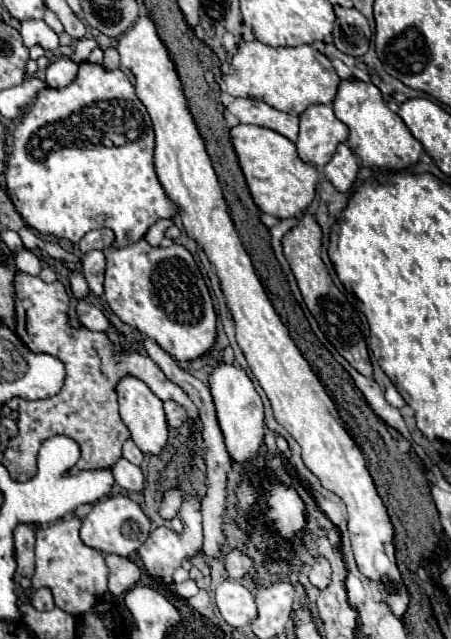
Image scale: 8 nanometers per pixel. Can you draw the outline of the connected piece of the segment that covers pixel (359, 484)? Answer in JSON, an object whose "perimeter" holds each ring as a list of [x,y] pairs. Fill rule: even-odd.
{"perimeter":[[[148,17],[138,19],[134,27],[130,27],[130,31],[126,31],[118,39],[116,51],[120,53],[120,65],[130,69],[136,77],[136,95],[148,109],[148,115],[154,125],[154,165],[158,179],[166,195],[182,211],[180,217],[188,237],[196,241],[196,245],[206,253],[206,257],[216,269],[222,293],[226,297],[226,305],[234,317],[236,341],[254,377],[270,399],[276,421],[302,447],[302,461],[320,479],[322,487],[338,495],[346,505],[348,533],[358,571],[380,587],[384,603],[402,621],[408,611],[410,595],[396,565],[394,527],[390,523],[386,507],[380,495],[376,493],[362,451],[338,421],[334,401],[328,397],[322,383],[310,369],[308,361],[294,345],[288,329],[280,321],[278,313],[274,311],[270,299],[264,293],[264,287],[260,285],[254,273],[252,261],[246,255],[240,237],[234,229],[234,223],[228,215],[228,207],[222,197],[222,189],[218,185],[204,141],[188,111],[188,101],[184,97],[178,71],[168,55],[164,41],[154,29],[154,21]]]}

